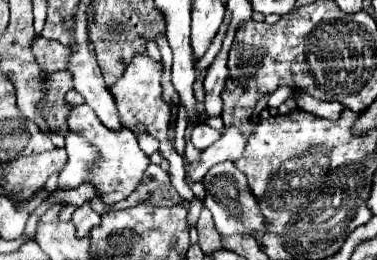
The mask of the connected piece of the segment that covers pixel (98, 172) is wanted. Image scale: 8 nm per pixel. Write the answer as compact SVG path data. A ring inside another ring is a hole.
M77 105L73 107L69 119L67 119L67 125L71 129L79 129L93 145L99 147L101 151L101 163L91 169L91 177L89 177L89 183L93 183L97 187L97 195L105 199L105 203L115 203L115 201L121 201L125 199L127 195L131 195L131 189L135 189L149 165L149 159L147 155L141 151L137 139L135 139L135 133L131 133L129 129L123 129L119 133L111 133L111 129L107 129L99 117L95 117L95 111L89 109L89 105Z

